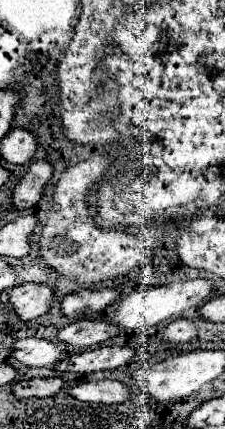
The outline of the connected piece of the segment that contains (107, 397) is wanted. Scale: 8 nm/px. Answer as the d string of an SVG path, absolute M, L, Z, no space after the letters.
M111 379L85 381L69 387L65 393L83 403L123 403L129 399L129 389L123 383Z

